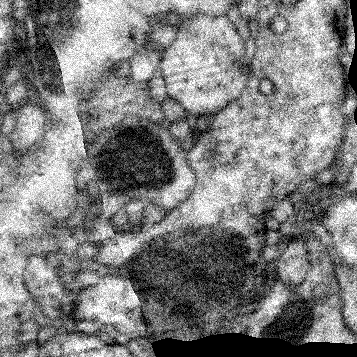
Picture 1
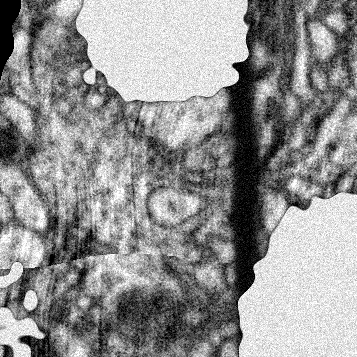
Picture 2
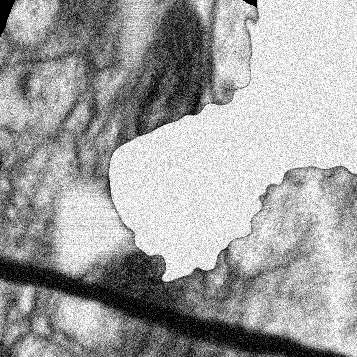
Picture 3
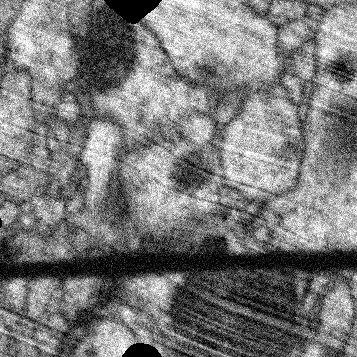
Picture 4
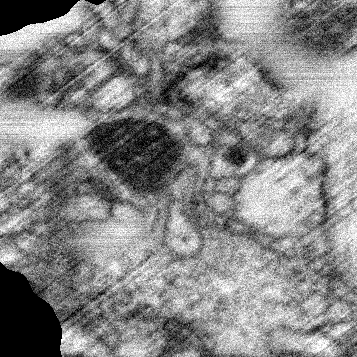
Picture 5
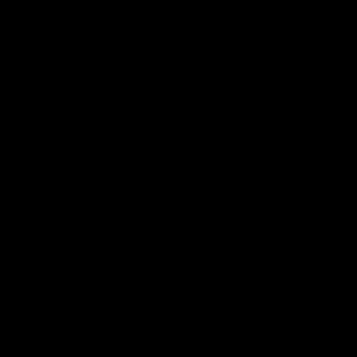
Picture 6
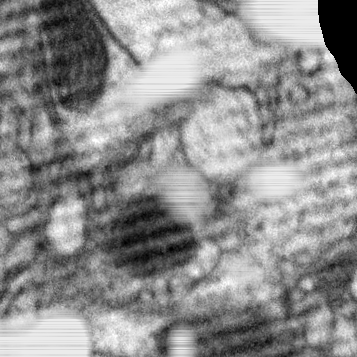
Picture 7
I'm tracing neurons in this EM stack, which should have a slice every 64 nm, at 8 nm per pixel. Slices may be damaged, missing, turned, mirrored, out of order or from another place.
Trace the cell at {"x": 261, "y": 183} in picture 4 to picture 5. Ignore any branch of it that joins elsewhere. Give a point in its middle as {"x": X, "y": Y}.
{"x": 283, "y": 196}

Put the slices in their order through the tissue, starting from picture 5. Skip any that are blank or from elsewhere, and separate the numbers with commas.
5, 2, 3, 7, 1, 4

